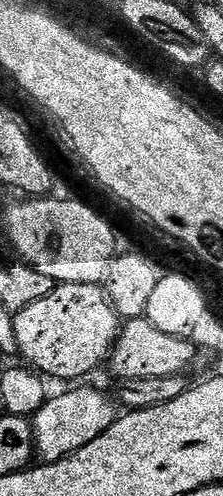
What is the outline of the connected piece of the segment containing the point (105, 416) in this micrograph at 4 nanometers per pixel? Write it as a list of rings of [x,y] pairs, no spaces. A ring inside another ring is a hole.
[[[74,386],[71,392],[62,392],[59,396],[51,395],[44,406],[40,406],[40,410],[34,413],[32,423],[34,425],[34,447],[36,456],[39,461],[51,464],[57,460],[62,460],[65,456],[71,456],[76,450],[80,450],[84,446],[88,446],[88,442],[92,442],[96,438],[100,438],[100,434],[104,434],[104,430],[108,430],[108,426],[112,426],[114,421],[120,415],[120,408],[113,399],[110,400],[98,388],[78,388],[82,386]]]

